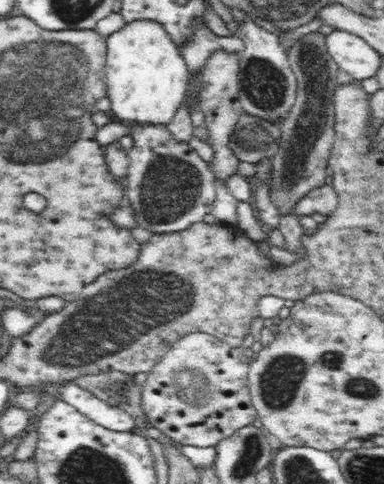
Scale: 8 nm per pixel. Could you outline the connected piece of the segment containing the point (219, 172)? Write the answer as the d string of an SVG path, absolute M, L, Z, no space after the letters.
M221 48L211 53L201 70L200 108L203 111L209 144L213 148L211 168L214 176L225 183L230 175L238 173L238 165L241 163L233 148L229 146L237 120L244 113L238 100L239 69L239 53L231 53Z

